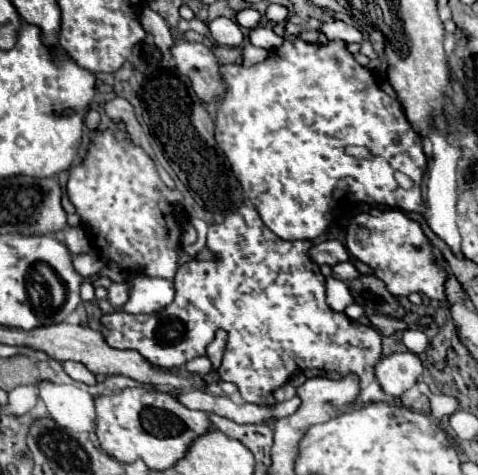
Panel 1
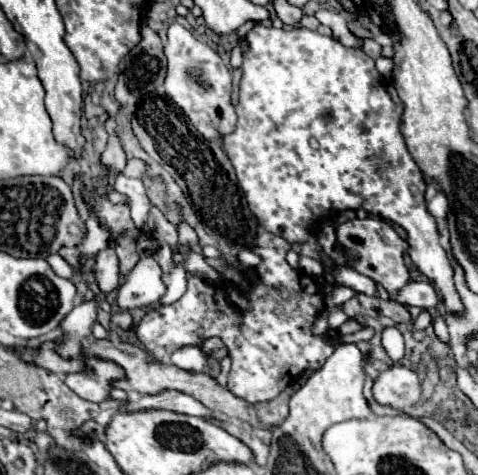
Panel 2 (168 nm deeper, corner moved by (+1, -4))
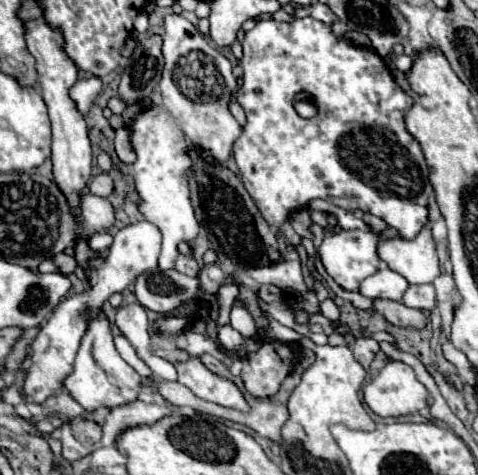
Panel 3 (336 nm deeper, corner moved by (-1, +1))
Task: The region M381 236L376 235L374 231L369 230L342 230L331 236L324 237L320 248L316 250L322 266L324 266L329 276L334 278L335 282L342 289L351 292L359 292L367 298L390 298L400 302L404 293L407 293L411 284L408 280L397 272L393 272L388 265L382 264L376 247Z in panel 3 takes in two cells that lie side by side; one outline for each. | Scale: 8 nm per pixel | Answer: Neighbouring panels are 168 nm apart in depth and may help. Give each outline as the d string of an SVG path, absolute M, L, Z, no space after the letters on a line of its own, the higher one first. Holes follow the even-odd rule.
M342 230L336 232L331 236L324 237L320 248L316 250L322 266L324 266L329 276L334 278L335 282L342 287L342 289L351 292L359 292L361 282L365 278L373 276L381 268L381 261L376 252L378 241L381 236L376 235L374 231L369 230Z
M382 264L378 272L361 282L359 293L369 299L390 298L389 300L400 302L410 286L406 278Z

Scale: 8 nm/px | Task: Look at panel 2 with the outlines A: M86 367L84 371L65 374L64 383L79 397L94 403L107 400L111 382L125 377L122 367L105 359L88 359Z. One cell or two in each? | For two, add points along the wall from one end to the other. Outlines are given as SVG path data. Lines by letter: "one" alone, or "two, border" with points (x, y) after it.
A: one

